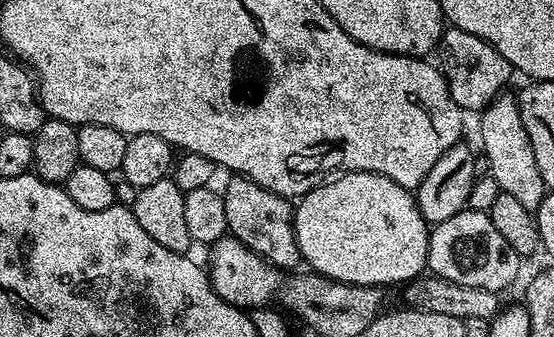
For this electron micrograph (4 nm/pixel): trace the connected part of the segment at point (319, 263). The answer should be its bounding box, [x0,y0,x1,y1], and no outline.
[293,171,431,286]

